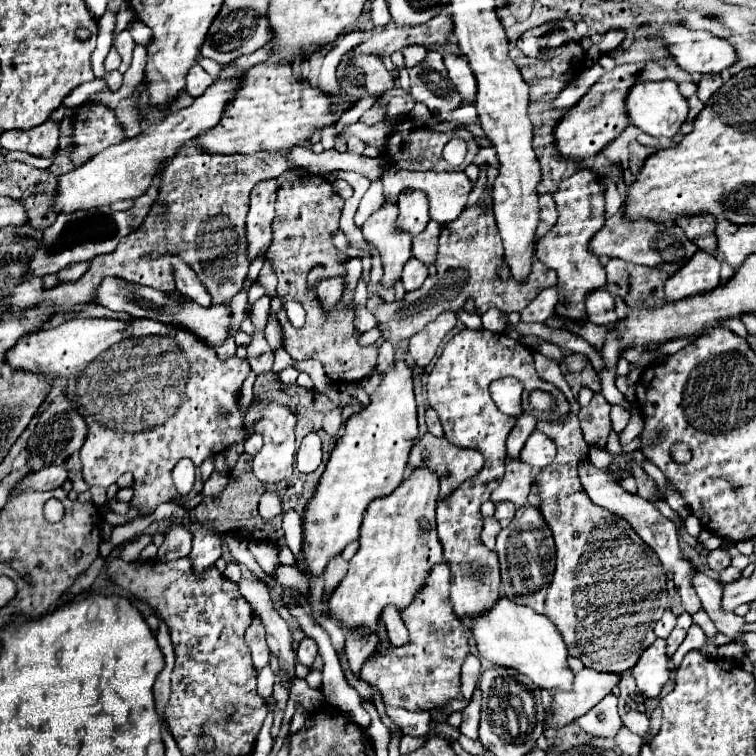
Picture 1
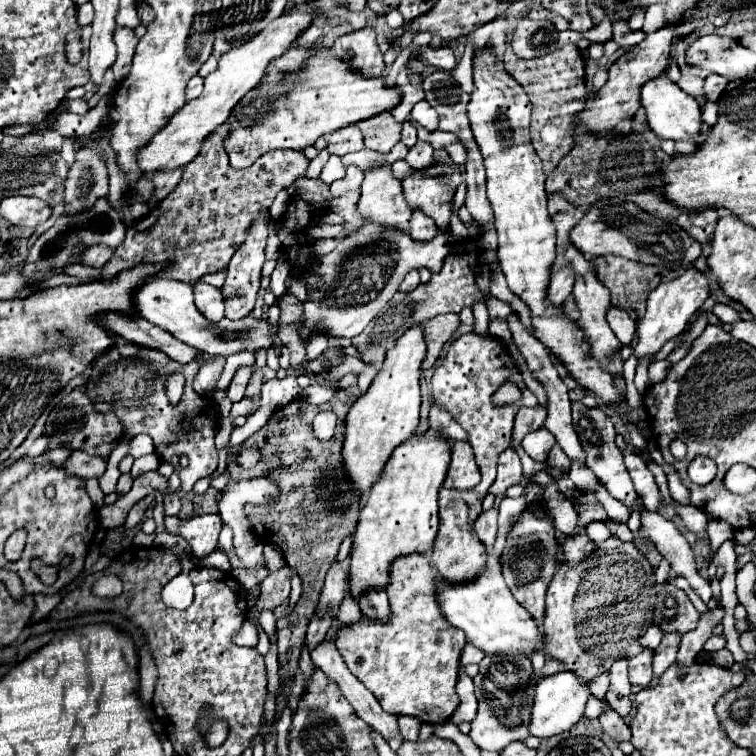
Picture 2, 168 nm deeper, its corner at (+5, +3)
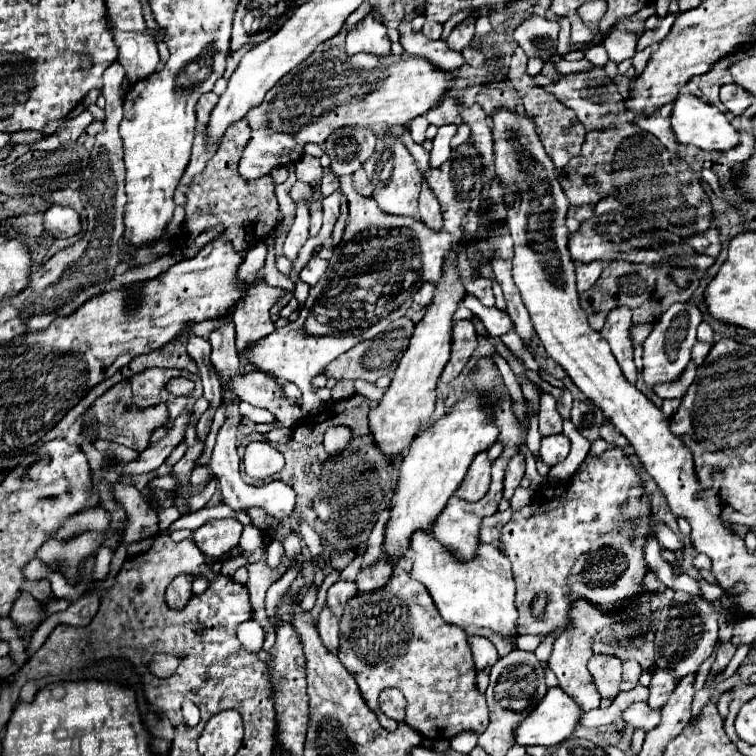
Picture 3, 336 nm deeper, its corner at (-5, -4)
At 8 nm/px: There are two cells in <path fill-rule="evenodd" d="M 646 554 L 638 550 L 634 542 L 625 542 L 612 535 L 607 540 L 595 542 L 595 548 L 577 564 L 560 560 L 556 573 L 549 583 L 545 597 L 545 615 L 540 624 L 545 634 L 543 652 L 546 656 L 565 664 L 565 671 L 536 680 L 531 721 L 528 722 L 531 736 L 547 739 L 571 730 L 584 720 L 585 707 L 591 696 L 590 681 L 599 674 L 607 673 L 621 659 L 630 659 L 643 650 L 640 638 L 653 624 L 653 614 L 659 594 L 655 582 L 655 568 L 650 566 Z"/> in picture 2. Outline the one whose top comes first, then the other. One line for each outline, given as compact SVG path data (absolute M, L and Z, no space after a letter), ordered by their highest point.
M612 535L607 540L595 542L595 548L577 564L560 560L556 573L549 583L545 597L545 615L540 624L545 634L543 652L546 656L565 664L568 671L575 672L585 682L607 673L621 659L630 659L643 650L640 638L653 624L653 614L659 594L655 582L655 568L650 566L646 554L638 550L634 542L625 542Z
M568 669L536 680L532 716L531 721L528 722L530 735L547 739L571 730L584 720L590 693L590 682L585 682Z

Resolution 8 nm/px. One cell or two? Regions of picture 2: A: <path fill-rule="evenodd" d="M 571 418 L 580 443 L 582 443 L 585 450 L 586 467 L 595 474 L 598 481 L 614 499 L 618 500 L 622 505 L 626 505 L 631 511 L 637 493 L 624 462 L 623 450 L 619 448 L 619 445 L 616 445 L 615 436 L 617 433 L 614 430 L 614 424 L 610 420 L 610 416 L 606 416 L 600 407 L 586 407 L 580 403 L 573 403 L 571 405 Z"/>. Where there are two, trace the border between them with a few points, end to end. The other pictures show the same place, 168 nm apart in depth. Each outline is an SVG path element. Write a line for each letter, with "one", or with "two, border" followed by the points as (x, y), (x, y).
A: one

